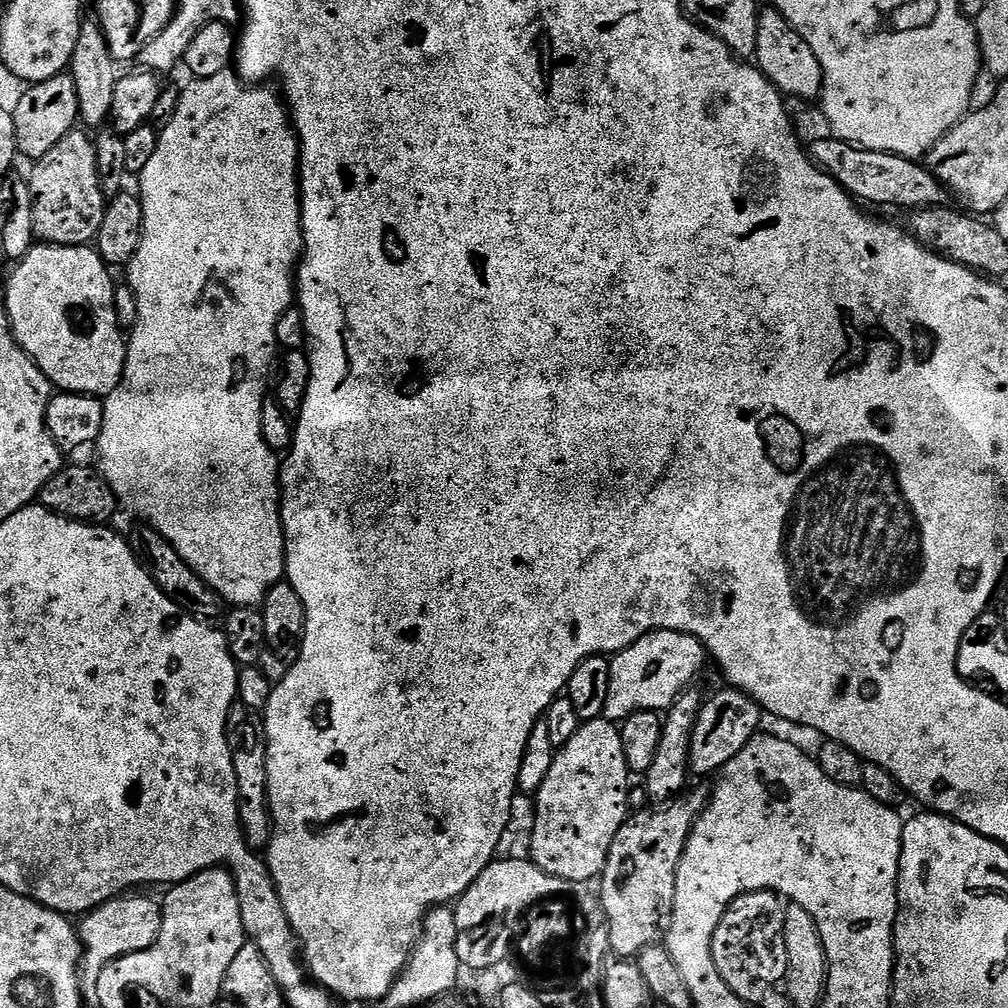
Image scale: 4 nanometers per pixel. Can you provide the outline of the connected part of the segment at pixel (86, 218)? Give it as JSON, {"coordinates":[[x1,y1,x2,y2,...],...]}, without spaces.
{"coordinates":[[73,130,42,159,35,161,30,175,33,237,45,244,58,246,88,246,93,243,102,226,106,197,98,174,96,141,87,131]]}

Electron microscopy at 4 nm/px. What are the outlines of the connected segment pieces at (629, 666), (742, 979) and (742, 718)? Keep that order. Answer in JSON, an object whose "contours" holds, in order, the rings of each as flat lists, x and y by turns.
{"contours":[[[645,632,642,638,638,638,628,648,621,648,619,652,611,657,610,663,612,665,612,677,610,678,610,691,606,694,606,710,603,714,603,719,613,722,622,722,630,714,635,712,659,712,663,713,665,710,675,704,677,698,683,694,689,687,688,684,700,671,704,668,704,660,706,661,706,650,702,646,702,642,698,638,694,638,691,632]],[[746,892,722,914,722,922,716,924,712,939,714,966,722,982,746,1006,768,1004,785,987,788,979,785,907,785,901,774,892]],[[728,686,712,701,701,703,700,715,692,731,692,754,690,768,693,773,708,776,712,771,722,770,743,750,749,739,757,735,756,712,758,705,741,694,737,689]]]}

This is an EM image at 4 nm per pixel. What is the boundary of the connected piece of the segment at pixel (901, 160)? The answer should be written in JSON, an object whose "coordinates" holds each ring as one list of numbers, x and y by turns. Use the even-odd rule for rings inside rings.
{"coordinates":[[821,138,811,141,810,155,821,170,835,178,845,192,857,202,893,204,903,210,935,208,945,203,946,189,923,163,885,152,875,152,847,144,845,140]]}

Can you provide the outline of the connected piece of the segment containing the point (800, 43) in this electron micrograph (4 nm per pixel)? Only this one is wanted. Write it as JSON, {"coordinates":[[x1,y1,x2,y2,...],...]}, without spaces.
{"coordinates":[[765,7,758,18,758,42,756,43,755,67,784,96,793,96,812,102,824,88,824,71,814,58,814,50,806,46,802,34,790,26,783,14,774,8]]}

